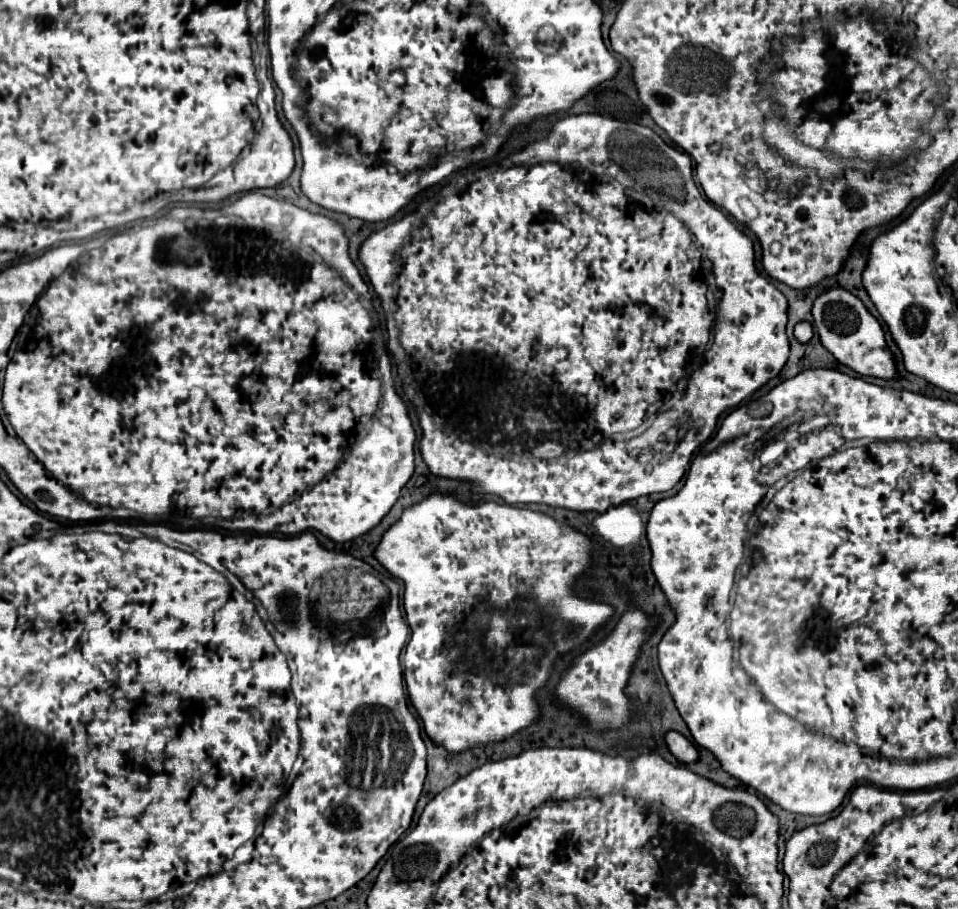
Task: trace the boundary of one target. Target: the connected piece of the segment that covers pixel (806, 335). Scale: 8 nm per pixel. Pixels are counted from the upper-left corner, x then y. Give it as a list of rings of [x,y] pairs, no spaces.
[[[801,321],[801,323],[795,325],[795,331],[793,331],[793,333],[795,333],[797,341],[801,341],[801,343],[809,343],[811,337],[813,337],[813,325],[807,323],[807,321]]]

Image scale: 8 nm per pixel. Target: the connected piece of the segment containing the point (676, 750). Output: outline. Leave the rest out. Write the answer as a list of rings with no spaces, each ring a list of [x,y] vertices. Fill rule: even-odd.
[[[669,731],[669,733],[665,735],[665,741],[667,741],[669,751],[671,751],[681,763],[695,763],[695,761],[699,759],[699,753],[697,753],[695,745],[689,743],[681,733]]]

